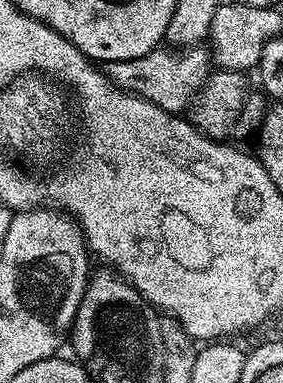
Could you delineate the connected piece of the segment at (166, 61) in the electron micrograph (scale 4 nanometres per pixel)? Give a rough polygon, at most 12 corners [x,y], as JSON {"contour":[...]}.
{"contour":[[201,46],[110,60],[123,91],[181,114],[209,83]]}

